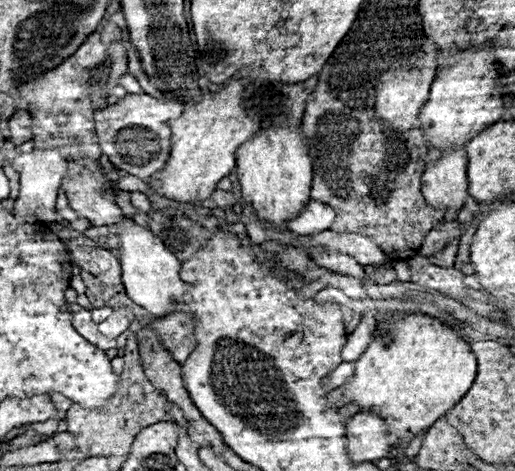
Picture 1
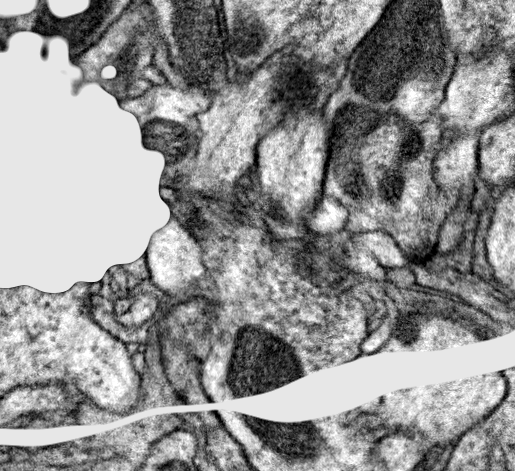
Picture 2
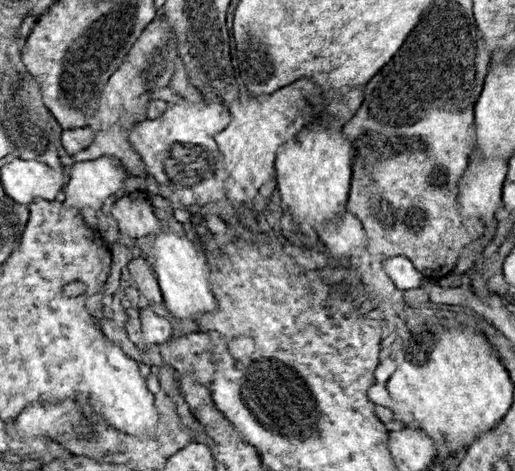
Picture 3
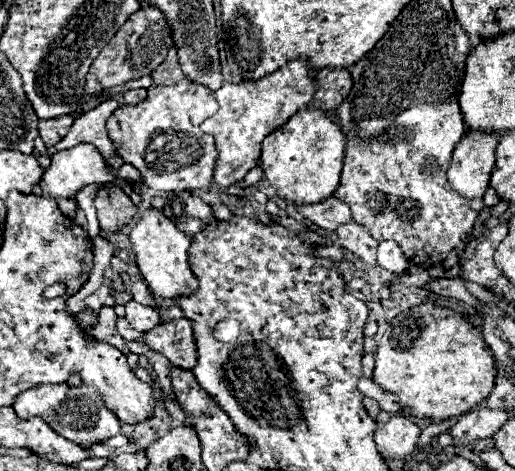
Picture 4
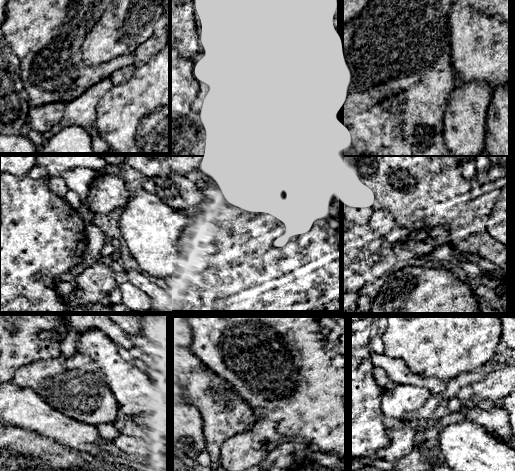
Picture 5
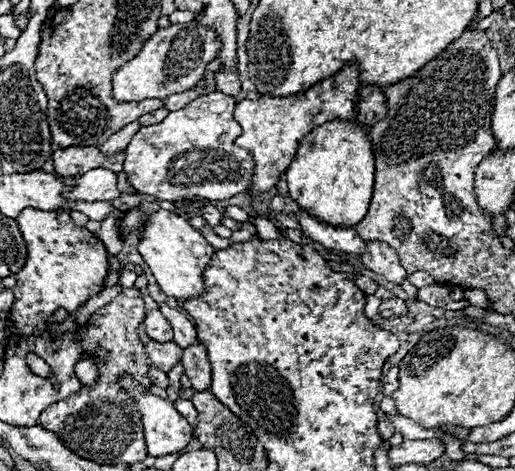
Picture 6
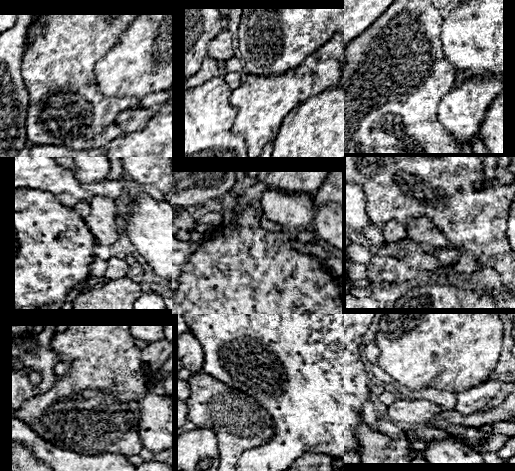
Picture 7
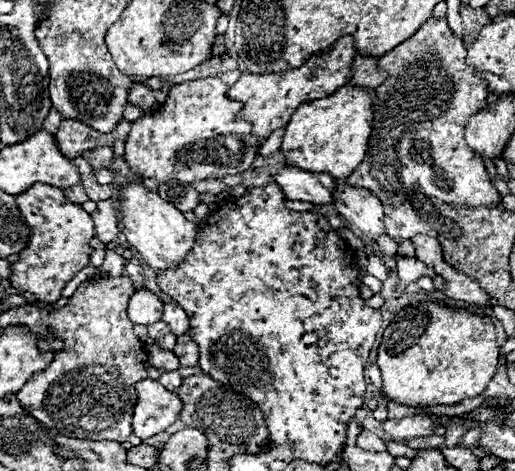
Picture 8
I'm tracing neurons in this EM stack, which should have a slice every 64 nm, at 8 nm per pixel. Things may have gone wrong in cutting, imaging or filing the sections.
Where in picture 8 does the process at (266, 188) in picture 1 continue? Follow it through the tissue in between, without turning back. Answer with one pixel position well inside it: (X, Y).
(327, 135)

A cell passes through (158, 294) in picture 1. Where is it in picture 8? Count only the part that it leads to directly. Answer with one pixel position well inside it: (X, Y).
(153, 227)

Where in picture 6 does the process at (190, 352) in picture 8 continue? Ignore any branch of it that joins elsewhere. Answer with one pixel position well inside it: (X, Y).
(197, 366)

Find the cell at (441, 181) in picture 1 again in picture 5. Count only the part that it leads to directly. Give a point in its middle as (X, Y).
(465, 119)

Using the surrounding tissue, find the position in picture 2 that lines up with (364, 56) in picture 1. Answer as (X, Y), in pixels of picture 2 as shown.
(388, 53)

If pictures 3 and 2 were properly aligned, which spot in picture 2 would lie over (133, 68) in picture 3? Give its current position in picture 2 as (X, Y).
(111, 45)

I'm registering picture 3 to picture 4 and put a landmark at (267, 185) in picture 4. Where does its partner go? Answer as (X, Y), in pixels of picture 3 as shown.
(281, 196)

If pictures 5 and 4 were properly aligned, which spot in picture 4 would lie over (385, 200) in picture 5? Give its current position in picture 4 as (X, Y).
(393, 230)

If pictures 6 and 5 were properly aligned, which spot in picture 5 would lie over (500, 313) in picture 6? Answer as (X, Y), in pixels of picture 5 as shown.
(462, 248)

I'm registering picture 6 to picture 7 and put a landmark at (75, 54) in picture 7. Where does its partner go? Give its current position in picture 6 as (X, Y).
(91, 60)

